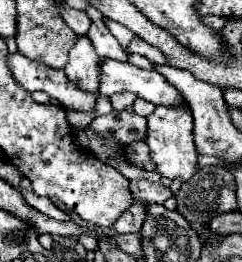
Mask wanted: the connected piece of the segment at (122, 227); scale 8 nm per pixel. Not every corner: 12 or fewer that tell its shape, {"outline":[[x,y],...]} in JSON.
{"outline":[[134,203],[114,223],[118,233],[138,233],[148,209]]}

